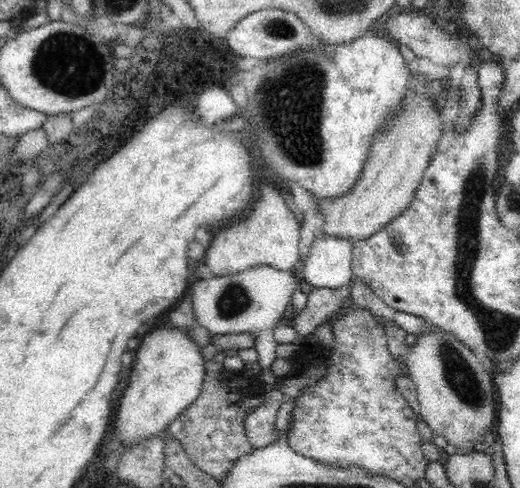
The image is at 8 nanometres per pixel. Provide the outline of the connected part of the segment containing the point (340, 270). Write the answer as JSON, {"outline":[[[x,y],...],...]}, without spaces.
{"outline":[[[319,236],[303,264],[303,281],[308,289],[339,291],[353,281],[353,242],[345,238]]]}

